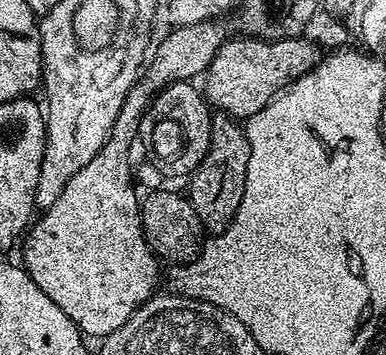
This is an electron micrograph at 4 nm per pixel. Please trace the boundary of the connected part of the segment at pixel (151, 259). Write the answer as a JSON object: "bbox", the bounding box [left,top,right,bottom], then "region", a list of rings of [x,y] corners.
{"bbox":[24,20,227,338],"region":[[[209,20],[170,28],[157,54],[155,49],[137,82],[127,91],[113,132],[103,143],[99,155],[71,179],[63,195],[36,218],[24,238],[24,268],[28,269],[31,279],[35,279],[39,291],[43,291],[63,315],[70,317],[86,338],[111,336],[154,296],[159,261],[153,256],[141,226],[141,201],[139,193],[137,197],[133,190],[133,177],[129,174],[129,148],[133,140],[138,140],[141,121],[151,108],[153,98],[177,81],[192,82],[200,78],[209,68],[227,40],[224,27],[217,24],[221,23]]]}

